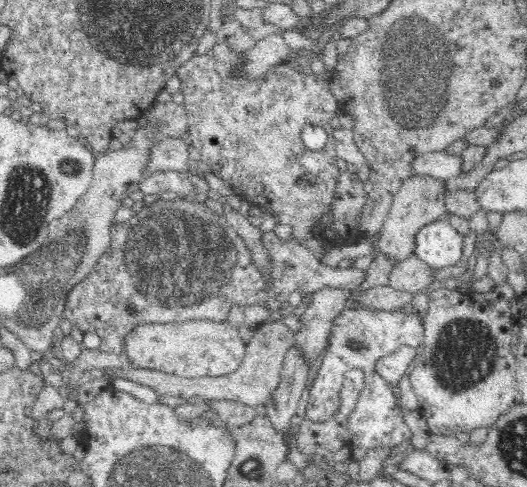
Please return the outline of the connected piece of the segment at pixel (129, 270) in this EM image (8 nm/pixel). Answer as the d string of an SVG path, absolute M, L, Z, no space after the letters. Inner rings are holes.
M185 198L185 199L177 199L173 204L170 201L161 201L155 200L153 202L153 216L134 216L129 218L128 221L120 222L117 224L113 224L111 228L111 246L105 252L103 259L99 260L96 266L92 269L92 271L77 285L73 286L68 294L68 298L66 300L66 311L64 318L66 318L74 328L80 329L81 334L92 332L93 334L97 334L99 338L101 338L100 347L98 350L103 352L114 352L120 356L123 355L124 350L123 346L125 346L125 336L135 328L135 326L139 326L141 322L149 322L149 320L153 320L153 318L173 318L173 322L185 322L189 319L217 319L217 321L225 320L226 316L231 309L232 306L249 306L252 304L260 304L261 306L266 307L275 315L280 316L284 314L285 308L289 306L289 297L292 292L295 290L299 290L303 294L309 293L311 295L314 294L316 290L325 288L325 287L339 287L343 290L354 290L357 289L359 284L361 284L365 278L364 270L357 270L356 268L348 267L348 268L340 268L339 266L329 266L324 262L321 262L315 258L315 256L307 250L301 244L298 244L293 240L292 237L289 239L279 239L273 231L262 232L262 242L265 246L265 249L268 251L271 260L271 272L269 272L269 280L266 280L266 276L258 270L258 268L252 264L251 261L251 250L247 248L243 239L236 234L236 229L233 228L223 216L217 215L208 209L205 204L198 204L194 199ZM129 302L133 302L132 308L127 310L127 304Z

